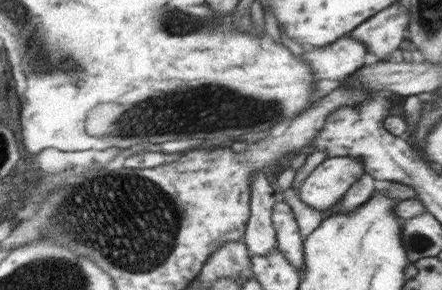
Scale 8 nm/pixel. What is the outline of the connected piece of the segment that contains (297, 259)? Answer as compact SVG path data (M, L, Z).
M279 197L273 204L271 219L277 233L278 250L300 274L304 273L304 239L291 206Z

